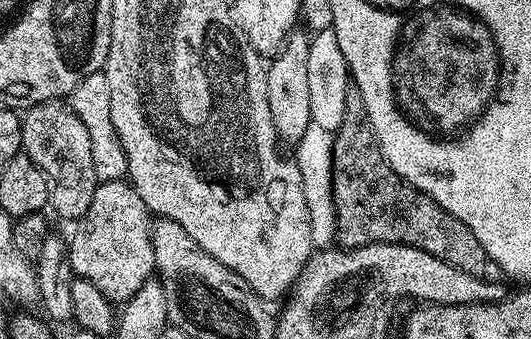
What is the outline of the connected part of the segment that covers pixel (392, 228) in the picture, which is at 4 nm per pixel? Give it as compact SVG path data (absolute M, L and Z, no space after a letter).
M354 83L345 91L345 119L341 119L341 127L335 133L331 190L335 204L335 241L342 248L412 245L466 273L486 274L487 253L477 243L477 235L461 219L449 215L429 195L414 189L391 170L367 121L365 99L361 99L361 91Z

